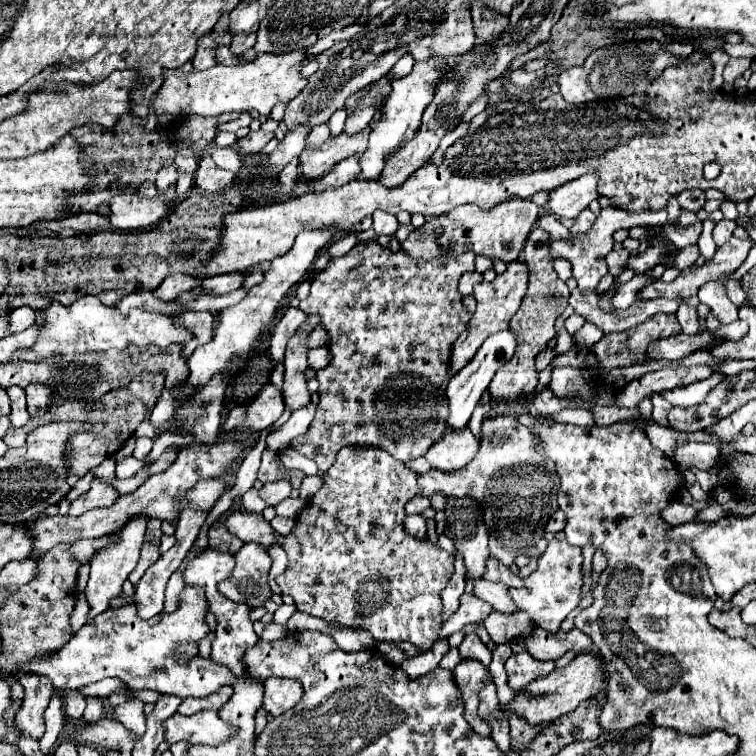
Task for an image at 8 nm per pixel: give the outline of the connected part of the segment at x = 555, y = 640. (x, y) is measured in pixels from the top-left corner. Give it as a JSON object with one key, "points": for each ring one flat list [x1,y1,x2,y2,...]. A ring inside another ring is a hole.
{"points":[[536,627,530,635,524,637,526,643,526,651,538,659,538,661,550,661,550,659,560,659,566,651,575,653,584,653,590,645,592,639,588,635,584,635,582,631,578,631,576,627,564,632,562,630,558,633,548,633,540,627]]}

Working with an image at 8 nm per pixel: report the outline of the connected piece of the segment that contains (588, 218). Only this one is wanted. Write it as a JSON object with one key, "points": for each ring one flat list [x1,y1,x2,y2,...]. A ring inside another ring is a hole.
{"points":[[586,209,586,211,582,211,582,213,576,217,576,223,570,227,570,233,572,233,572,235,588,233,588,229,592,227,594,221,596,221,596,215,594,215,590,209]]}

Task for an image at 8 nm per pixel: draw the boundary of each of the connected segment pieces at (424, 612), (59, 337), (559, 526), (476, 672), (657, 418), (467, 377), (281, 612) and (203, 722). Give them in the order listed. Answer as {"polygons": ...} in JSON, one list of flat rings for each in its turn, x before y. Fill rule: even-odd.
{"polygons":[[[344,447,338,451,336,463,322,475,322,479,324,485,296,517,296,525,290,535,280,537,262,519,262,515,250,511,230,513,226,519,228,531,244,543,254,541,268,547,276,541,286,549,288,567,280,577,276,577,276,583,280,585,284,595,290,595,294,599,298,611,346,627,366,629,378,641,408,641,414,647,428,651,442,629,440,591,448,585,454,573,454,565,448,551,430,545,430,541,416,541,404,529,404,505,420,495,418,473,392,459,384,449]],[[84,295,76,303,64,307,60,303,52,303,44,311,44,329,30,347,30,361,44,361,52,355,68,355,68,353,86,353,86,351,108,351,118,349,126,351,130,345,136,345,140,351,156,345,158,349,168,349,172,343,186,343,194,339,194,335,184,327,172,327,170,317,162,313,146,313,140,309,132,309,128,315,122,315,116,307,104,307,98,297]],[[556,511,552,517,550,517,550,521,546,523,546,531,548,533,558,533,558,531,562,531,564,529,564,513,562,511]],[[460,661,458,667,454,669,456,675,456,683,462,691,462,701,466,705,466,721,472,725,472,729,476,733,480,733,482,737,490,735,490,727,478,717,476,707,480,705,480,689,484,689,484,685,492,683,492,675,488,671,486,665,480,665,480,661]],[[652,395,652,405,654,405,654,413,652,413,652,421,662,425,662,427,668,427,668,413,672,409,672,405,668,401,664,401,660,395]],[[510,329,506,331,500,331,492,337,488,337,482,347,478,349,478,353,472,357,472,361,460,369,448,383,448,389,446,389,446,395,448,395,448,401,450,401,450,417,448,417,448,429,456,429,456,427,466,427,474,407,478,405,478,399,480,395,488,389,492,377,496,375,498,369,504,367,504,363,508,363,508,357,512,357,512,353,516,351,516,335,510,333]],[[282,603,282,605,278,607,278,611,274,613,274,621,280,623,280,625,286,625,286,621,290,619,290,615,292,615,294,611,296,611,294,605,286,605,286,603]],[[198,711,190,717,174,713,164,721,164,741,178,743,186,741,188,745,220,745,230,741,236,735,236,727,220,719,218,711]]]}

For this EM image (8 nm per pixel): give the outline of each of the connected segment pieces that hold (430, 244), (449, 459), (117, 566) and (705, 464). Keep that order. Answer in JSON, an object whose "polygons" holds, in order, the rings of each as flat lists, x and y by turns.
{"polygons":[[[512,197,512,201,504,201,502,205,496,205,496,209,478,209,474,205,460,205,444,215,428,217,426,223,410,233,406,241,402,241,402,249,408,251,414,257,426,257,432,259,440,251,474,251,478,255,486,257,498,257,504,263,514,261,522,249,528,233,534,227,534,221,538,219,538,205,530,199]],[[462,429,460,433,446,433,436,445,432,445,432,449,428,449,424,457,432,467,444,473,452,473,468,465,468,461,476,457,476,449,476,437,470,433,470,429]],[[136,515,130,523,126,523,122,529,118,529,118,533,114,533,118,537,118,541,108,545,108,549,100,549,100,553,96,553,96,557,92,557,92,561,90,561,90,579,88,579,88,587,86,587,86,599,90,603,90,619,108,609,110,599,120,595,122,583,134,571,134,567,138,563,140,549,142,549,146,523,148,523,146,515]],[[690,442,684,443,676,449,674,461,678,463,680,471,686,471,688,467,698,467,702,471,708,471,718,457,720,449,708,443]]]}

